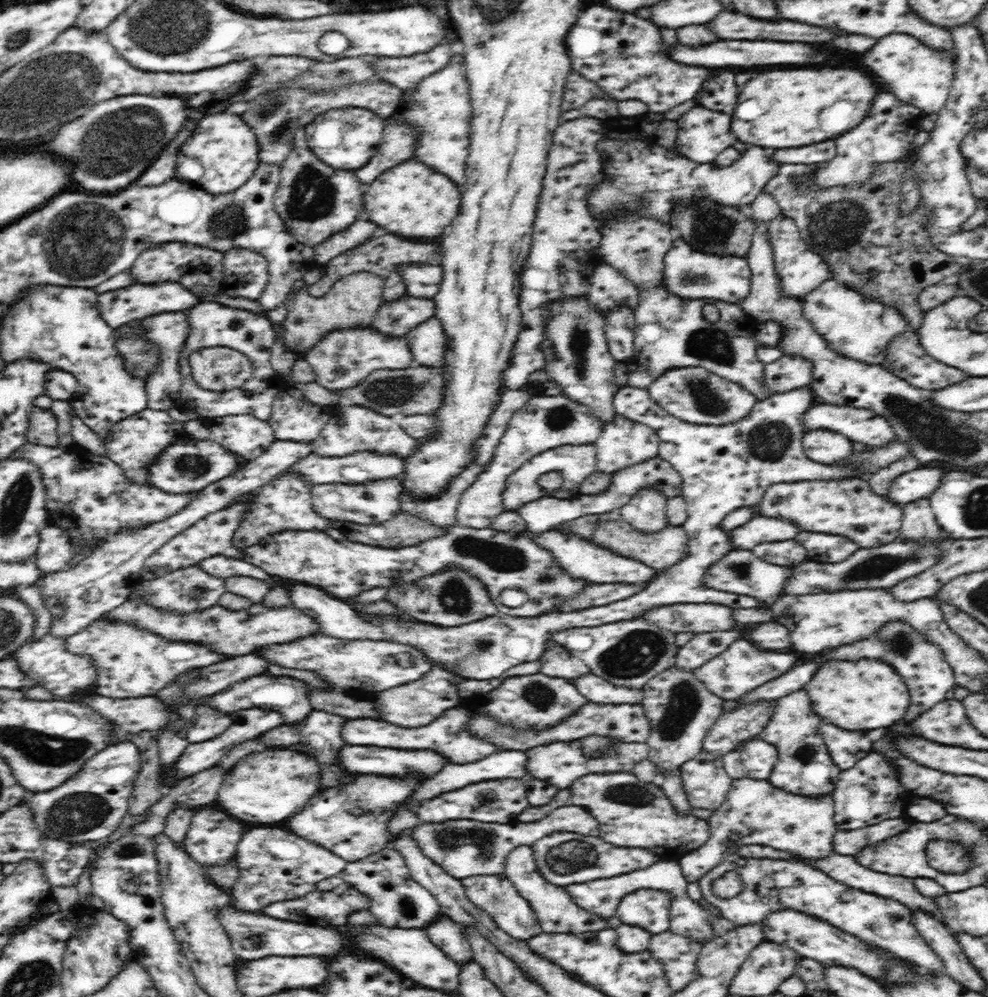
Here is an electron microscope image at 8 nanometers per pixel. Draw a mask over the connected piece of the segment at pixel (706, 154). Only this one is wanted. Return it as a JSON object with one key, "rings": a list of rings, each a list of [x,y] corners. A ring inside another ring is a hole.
{"rings":[[[696,104],[675,121],[678,125],[678,155],[694,163],[712,163],[735,143],[730,134],[728,114]]]}

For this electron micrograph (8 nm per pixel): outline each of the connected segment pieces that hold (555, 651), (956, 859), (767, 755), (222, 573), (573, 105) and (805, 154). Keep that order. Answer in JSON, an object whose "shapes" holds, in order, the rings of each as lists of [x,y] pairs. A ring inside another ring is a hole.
{"shapes":[[[[554,642],[546,644],[546,652],[539,660],[541,662],[540,673],[553,678],[566,679],[571,682],[591,673],[582,660],[574,658],[570,652],[566,652],[566,648]]],[[[934,840],[926,848],[928,862],[932,868],[940,872],[964,872],[970,866],[970,856],[968,850],[960,844],[954,842],[944,842],[944,840]]],[[[754,738],[744,744],[740,750],[746,777],[754,780],[768,780],[778,761],[778,750],[760,738]]],[[[214,555],[210,556],[210,558],[202,560],[199,566],[208,574],[222,579],[227,579],[232,576],[249,576],[250,578],[255,578],[256,580],[263,580],[264,582],[272,582],[272,584],[276,584],[273,583],[273,578],[270,578],[271,575],[269,575],[267,572],[264,572],[264,570],[262,570],[260,567],[254,566],[249,562],[244,562],[243,560],[238,560],[237,558],[228,558],[222,555]]],[[[571,72],[566,79],[561,109],[564,114],[573,113],[584,108],[584,104],[592,98],[606,98],[604,92],[595,82],[586,80],[583,76]]],[[[826,140],[826,142],[820,142],[820,144],[812,144],[812,146],[806,146],[806,148],[788,148],[788,150],[776,150],[774,152],[774,163],[778,165],[782,164],[820,164],[826,160],[833,160],[834,154],[836,154],[836,148],[834,148],[834,140]]]]}

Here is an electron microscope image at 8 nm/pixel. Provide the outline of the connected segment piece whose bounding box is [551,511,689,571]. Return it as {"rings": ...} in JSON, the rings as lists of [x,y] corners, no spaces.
{"rings":[[[616,511],[606,512],[599,515],[584,515],[570,522],[558,525],[551,530],[560,532],[569,532],[575,534],[578,538],[591,540],[594,544],[599,544],[614,554],[639,560],[650,566],[654,571],[667,569],[676,564],[686,556],[687,544],[689,543],[685,530],[681,526],[668,525],[661,531],[653,533],[644,533],[630,526],[620,514]]]}

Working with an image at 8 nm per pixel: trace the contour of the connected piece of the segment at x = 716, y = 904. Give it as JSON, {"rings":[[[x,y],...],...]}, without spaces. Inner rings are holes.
{"rings":[[[736,852],[728,855],[726,860],[708,871],[698,881],[698,885],[700,885],[701,894],[707,900],[709,907],[733,922],[735,926],[758,924],[772,913],[782,909],[792,909],[830,923],[840,931],[857,936],[872,947],[885,949],[905,962],[914,963],[925,972],[937,974],[944,971],[942,959],[919,935],[914,926],[913,914],[911,914],[909,907],[896,900],[840,884],[840,882],[832,880],[825,872],[815,869],[806,862],[746,858]],[[730,871],[740,875],[744,883],[744,890],[734,898],[719,898],[712,891],[712,882]]]}

